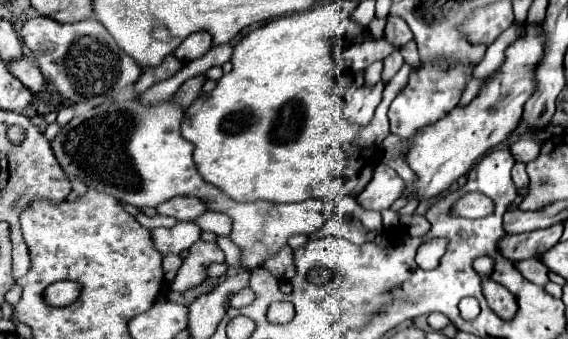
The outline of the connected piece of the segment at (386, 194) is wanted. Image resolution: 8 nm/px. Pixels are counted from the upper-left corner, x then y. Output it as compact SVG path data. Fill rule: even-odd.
M379 164L375 168L373 180L365 186L365 190L357 196L357 202L365 210L387 210L403 192L405 182L391 170L387 164Z

